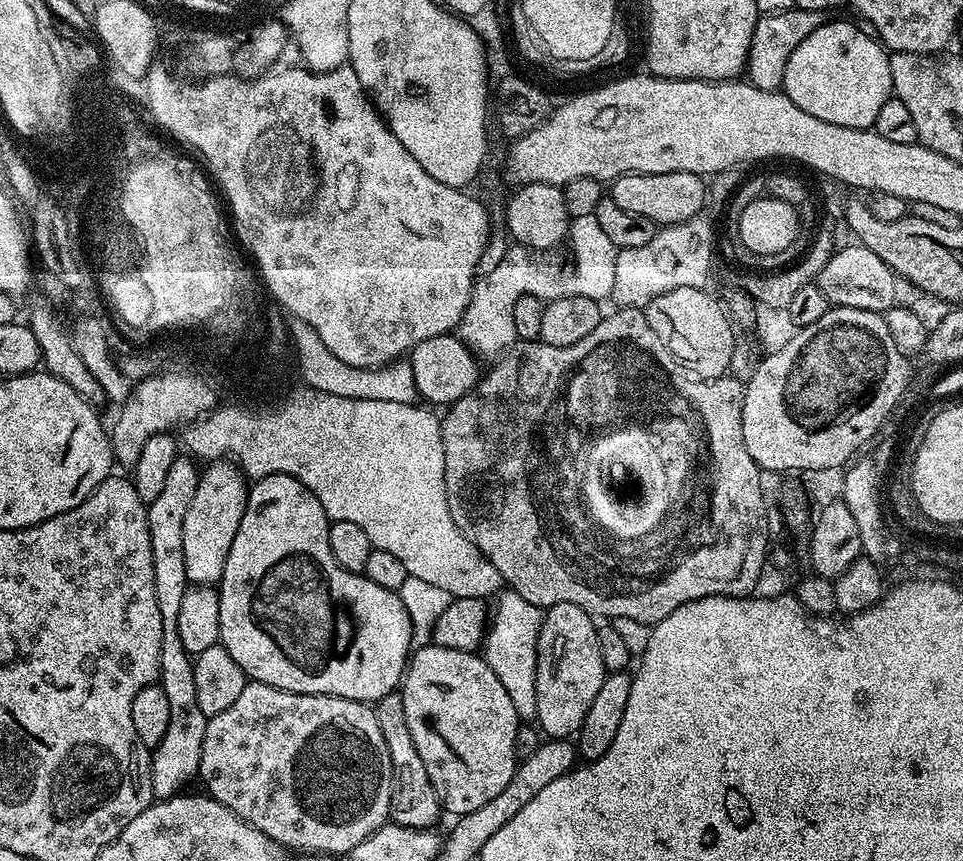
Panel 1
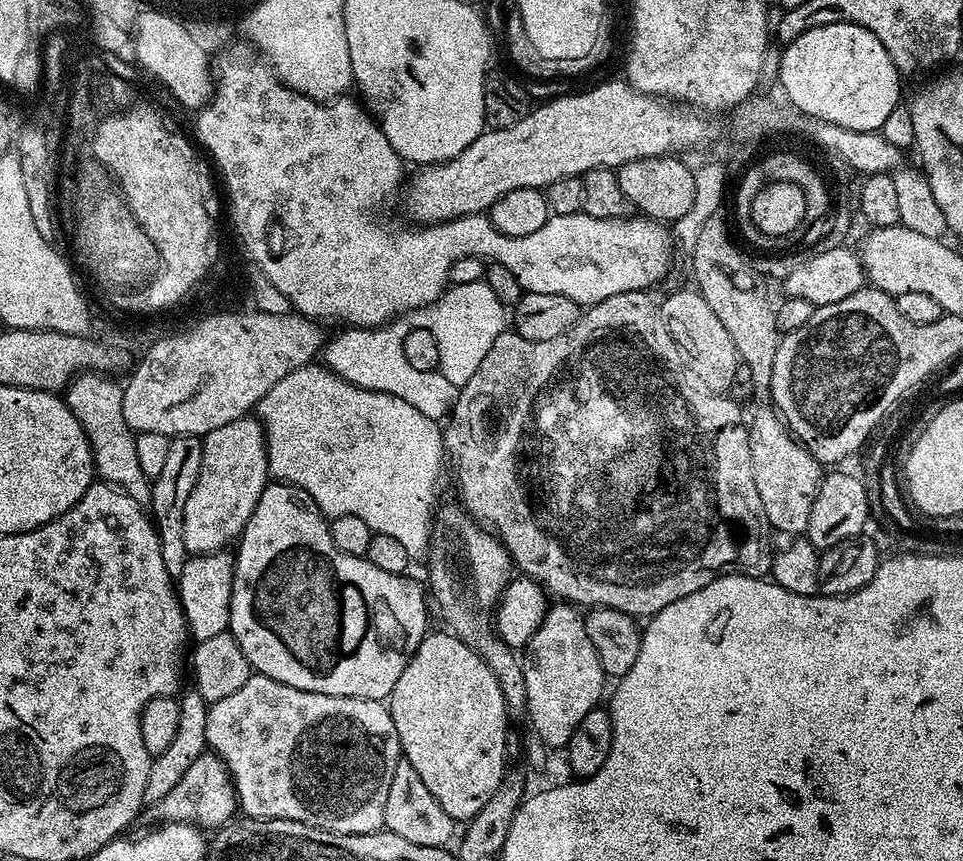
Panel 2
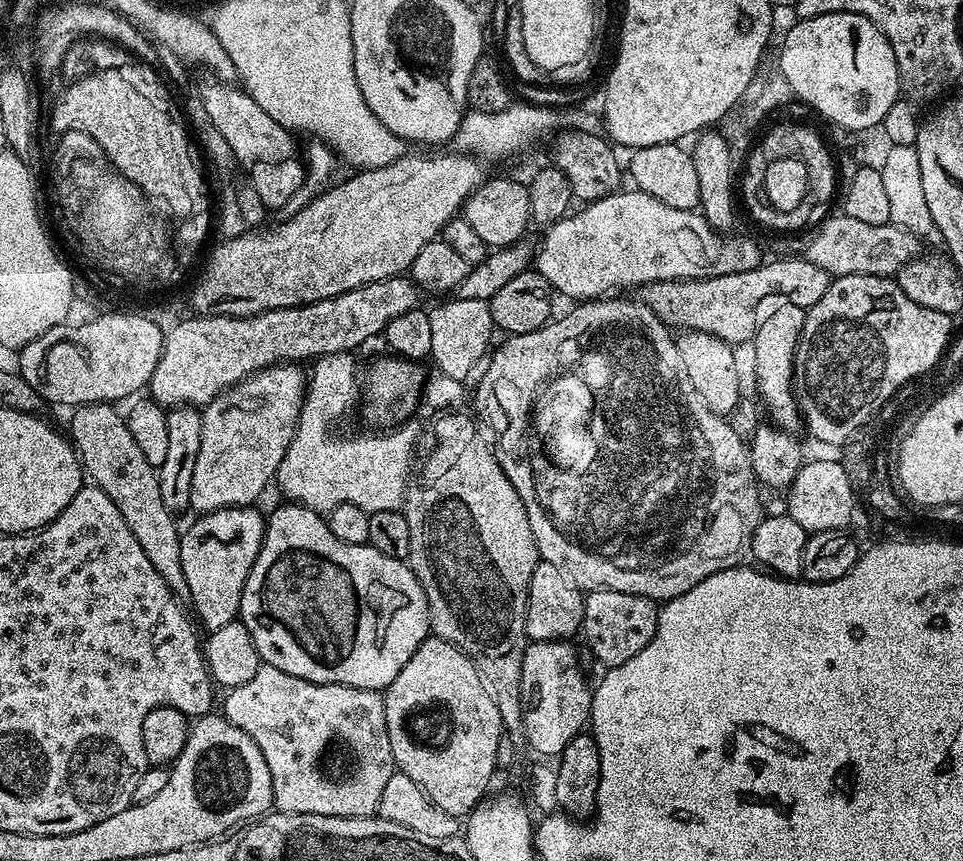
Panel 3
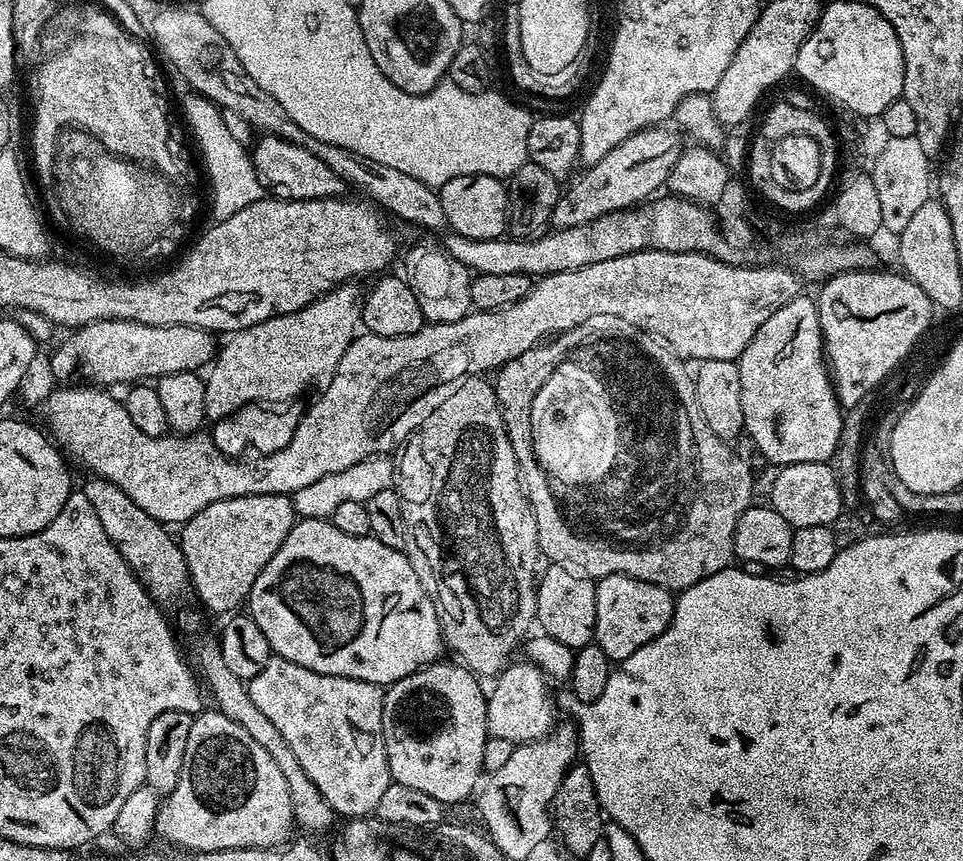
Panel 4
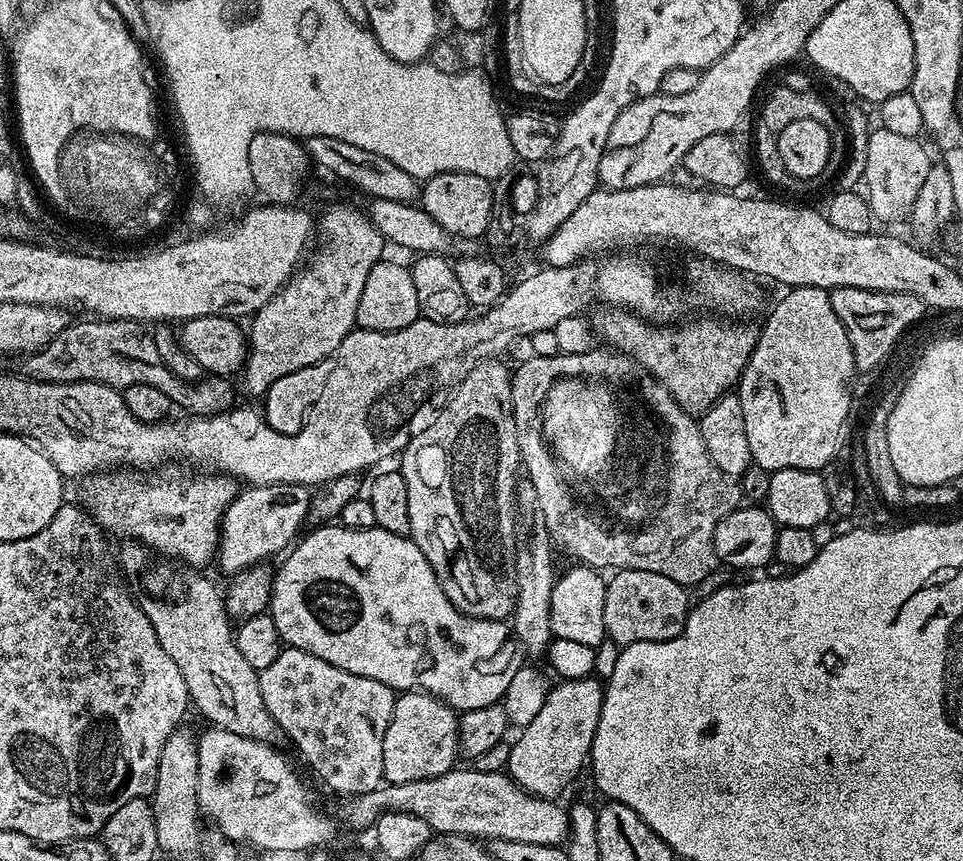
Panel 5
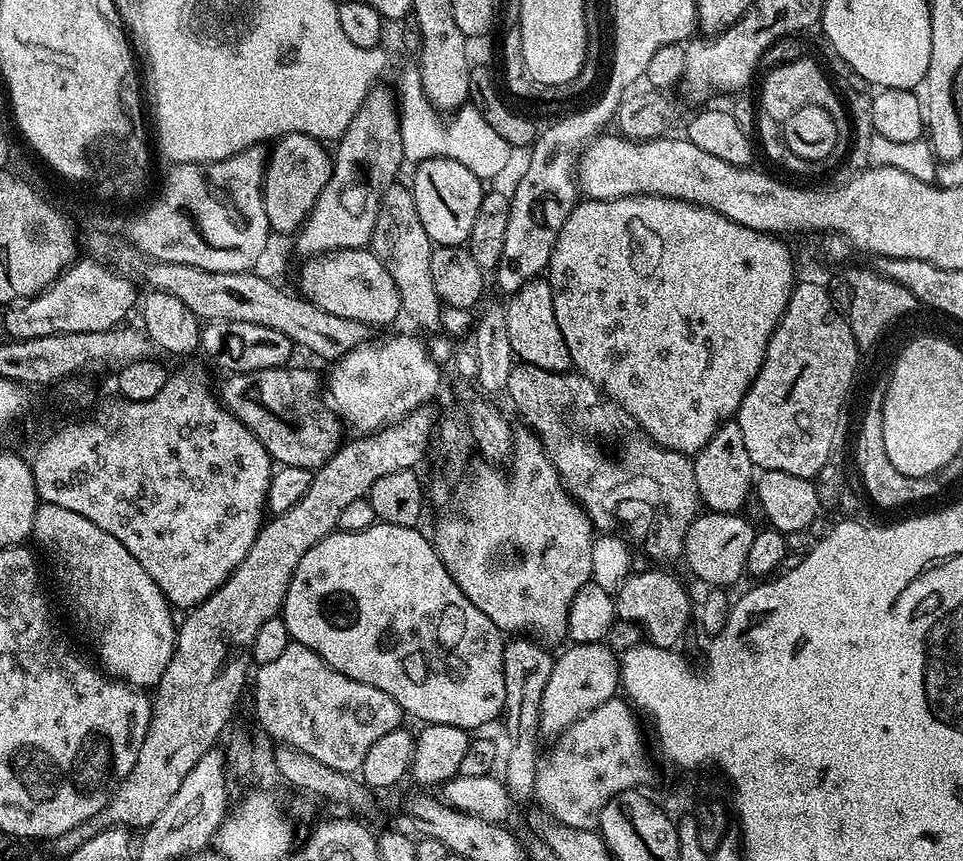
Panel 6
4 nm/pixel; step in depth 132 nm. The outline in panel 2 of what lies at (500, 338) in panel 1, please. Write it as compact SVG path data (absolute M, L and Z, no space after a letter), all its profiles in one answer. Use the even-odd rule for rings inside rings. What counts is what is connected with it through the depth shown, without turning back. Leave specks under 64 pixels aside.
M485 280L451 285L434 303L405 313L410 326L416 324L416 329L426 329L433 334L438 344L438 370L449 382L459 386L474 376L483 358L490 352L495 338L500 337L508 326L506 306L498 300Z

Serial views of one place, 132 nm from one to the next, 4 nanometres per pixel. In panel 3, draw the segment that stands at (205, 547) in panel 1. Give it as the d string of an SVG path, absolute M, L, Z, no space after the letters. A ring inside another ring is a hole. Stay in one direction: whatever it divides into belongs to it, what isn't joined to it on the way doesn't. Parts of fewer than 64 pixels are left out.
M289 362L264 368L253 376L246 376L240 383L228 388L210 403L203 405L202 446L198 446L198 462L194 462L194 478L190 478L190 508L196 514L217 512L223 508L246 508L257 503L256 499L276 479L276 471L296 433L300 411L304 405L306 372L299 363Z

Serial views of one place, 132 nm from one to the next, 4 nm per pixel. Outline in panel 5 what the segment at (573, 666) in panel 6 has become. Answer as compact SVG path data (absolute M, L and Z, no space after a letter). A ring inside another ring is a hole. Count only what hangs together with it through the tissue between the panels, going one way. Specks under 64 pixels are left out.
M590 675L581 680L553 683L542 710L529 725L519 729L520 737L511 741L506 771L513 782L530 795L540 796L543 800L559 797L559 792L579 774L580 767L589 763L598 718L604 705L605 685L596 679L595 675Z

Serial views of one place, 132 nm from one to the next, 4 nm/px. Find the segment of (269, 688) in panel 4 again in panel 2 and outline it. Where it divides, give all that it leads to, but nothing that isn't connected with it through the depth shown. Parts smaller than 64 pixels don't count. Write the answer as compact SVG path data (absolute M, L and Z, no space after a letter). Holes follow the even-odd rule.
M253 674L248 677L246 686L234 690L234 694L229 694L228 697L208 706L206 742L208 748L215 752L220 761L228 768L228 772L232 776L232 784L236 788L239 811L245 817L254 820L293 820L308 824L312 828L337 832L343 836L370 834L384 828L386 794L390 794L390 781L394 779L394 766L398 766L398 762L402 759L398 730L394 726L394 718L387 703L366 698L354 698L353 696L307 692L298 690L294 686L286 686L282 682L274 682L274 678Z

